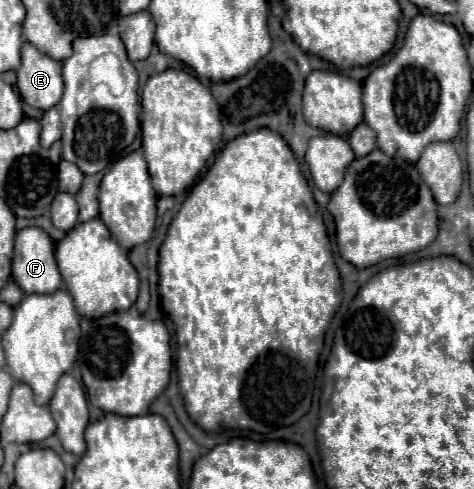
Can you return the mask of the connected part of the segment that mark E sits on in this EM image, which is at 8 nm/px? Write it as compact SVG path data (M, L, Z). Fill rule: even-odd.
M24 43L16 85L28 105L44 111L52 109L64 93L62 63L40 53L32 43Z

